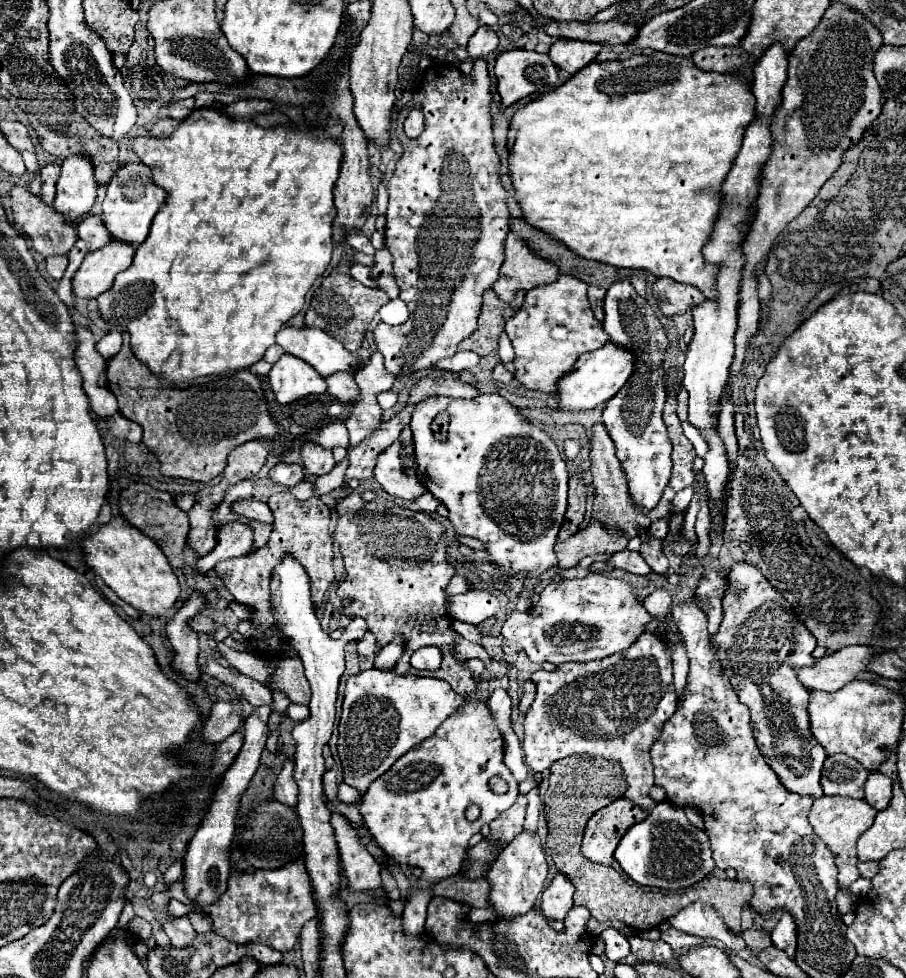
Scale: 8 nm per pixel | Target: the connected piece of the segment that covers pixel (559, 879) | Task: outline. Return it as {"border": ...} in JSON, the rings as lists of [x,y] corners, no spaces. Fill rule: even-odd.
{"border":[[[556,873],[548,889],[542,893],[542,913],[548,919],[564,919],[568,909],[572,907],[574,885],[564,877],[564,873]]]}

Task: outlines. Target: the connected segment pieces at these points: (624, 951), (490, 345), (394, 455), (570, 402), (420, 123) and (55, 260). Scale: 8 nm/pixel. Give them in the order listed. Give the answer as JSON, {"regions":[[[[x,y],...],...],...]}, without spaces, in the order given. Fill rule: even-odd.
{"regions":[[[[610,927],[610,929],[604,929],[598,937],[606,943],[606,953],[604,955],[610,961],[620,961],[620,959],[624,959],[630,953],[630,945],[628,945],[626,937],[620,931]]],[[[488,289],[484,293],[484,301],[482,301],[482,311],[478,317],[478,329],[470,337],[460,341],[458,351],[474,351],[480,357],[488,355],[490,351],[496,351],[498,339],[504,331],[504,323],[512,317],[512,313],[516,313],[520,309],[522,301],[524,301],[522,289],[516,293],[516,297],[510,303],[500,301],[496,297],[494,289]]],[[[392,443],[384,453],[380,453],[380,457],[376,459],[374,477],[384,487],[384,491],[388,491],[390,495],[402,497],[406,501],[412,501],[418,495],[426,493],[426,487],[418,481],[418,477],[406,477],[402,473],[398,443]]],[[[606,343],[604,347],[600,347],[592,353],[580,355],[576,365],[572,367],[572,373],[564,375],[556,383],[554,397],[558,399],[558,411],[580,413],[580,411],[594,409],[594,407],[606,403],[608,399],[612,399],[624,387],[624,383],[632,375],[632,367],[634,367],[632,353],[628,353],[622,347],[616,349],[616,345],[612,345],[612,343]]],[[[416,105],[408,117],[404,121],[404,131],[408,137],[420,137],[420,133],[424,131],[424,115],[422,115],[422,109],[420,105]]],[[[52,255],[52,257],[48,257],[46,259],[46,263],[48,263],[48,273],[58,281],[62,275],[64,275],[64,271],[66,271],[66,265],[68,265],[68,257],[58,257],[58,255]]]]}

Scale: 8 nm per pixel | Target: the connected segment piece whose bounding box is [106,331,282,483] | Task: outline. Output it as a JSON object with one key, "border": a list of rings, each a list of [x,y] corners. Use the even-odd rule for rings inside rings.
{"border":[[[124,331],[122,333],[124,343],[120,353],[116,353],[114,357],[108,359],[106,363],[106,377],[108,377],[108,389],[116,395],[118,399],[118,407],[120,413],[136,423],[142,425],[144,429],[144,445],[150,449],[150,453],[156,457],[156,461],[160,463],[160,471],[166,477],[182,477],[182,479],[190,479],[190,481],[202,481],[208,483],[214,477],[218,477],[224,467],[226,467],[226,457],[228,453],[238,447],[244,445],[248,441],[258,441],[264,439],[268,443],[272,443],[282,427],[272,419],[260,381],[254,373],[246,371],[238,371],[238,373],[230,373],[230,375],[210,375],[206,381],[200,381],[200,385],[192,385],[186,389],[174,389],[174,387],[164,387],[160,383],[160,379],[156,375],[152,375],[130,351],[130,337]],[[118,385],[122,387],[130,387],[136,391],[118,391]]]}

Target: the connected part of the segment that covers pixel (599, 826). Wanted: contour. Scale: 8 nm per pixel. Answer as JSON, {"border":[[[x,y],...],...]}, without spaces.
{"border":[[[626,797],[612,801],[608,807],[596,811],[588,821],[582,839],[582,855],[592,863],[612,865],[614,849],[620,837],[626,833],[626,829],[646,817],[648,809],[632,805],[632,801],[628,801]]]}

